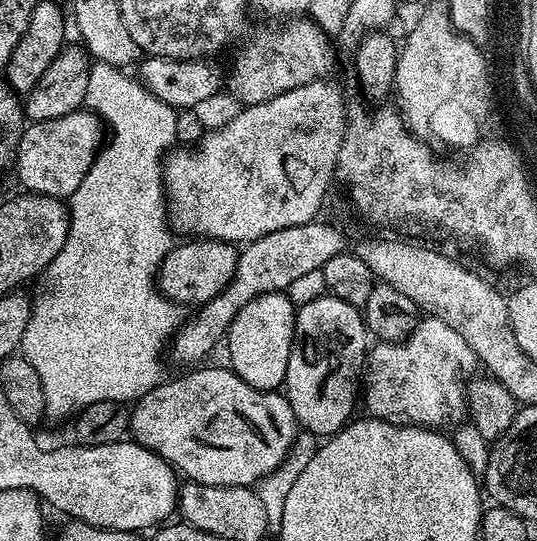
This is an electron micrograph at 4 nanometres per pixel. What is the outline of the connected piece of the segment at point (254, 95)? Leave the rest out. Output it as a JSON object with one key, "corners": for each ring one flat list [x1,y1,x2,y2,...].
{"corners":[[292,19,281,29,276,29,273,33,260,33,240,54,236,57,236,62,232,65,232,74,229,72,226,77,226,89,229,89,234,96,240,100,241,106,257,105,263,101,269,101,279,95,290,91,294,87,302,87,306,83,327,78,328,73,336,65,336,53,333,42,327,33,323,33,316,26,316,22,311,19]]}

